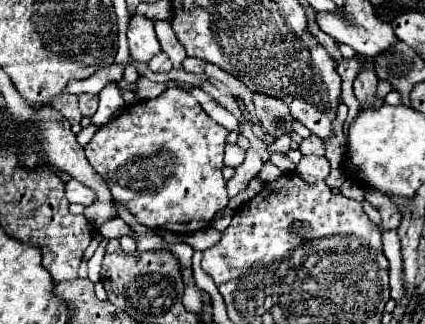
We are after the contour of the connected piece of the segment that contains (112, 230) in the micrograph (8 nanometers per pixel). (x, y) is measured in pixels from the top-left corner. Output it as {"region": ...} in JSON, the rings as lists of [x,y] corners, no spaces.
{"region":[[[120,217],[106,221],[106,223],[98,229],[98,233],[100,233],[102,237],[106,237],[106,239],[114,239],[114,237],[120,239],[122,235],[130,235],[130,237],[134,237],[134,231],[132,231]]]}

